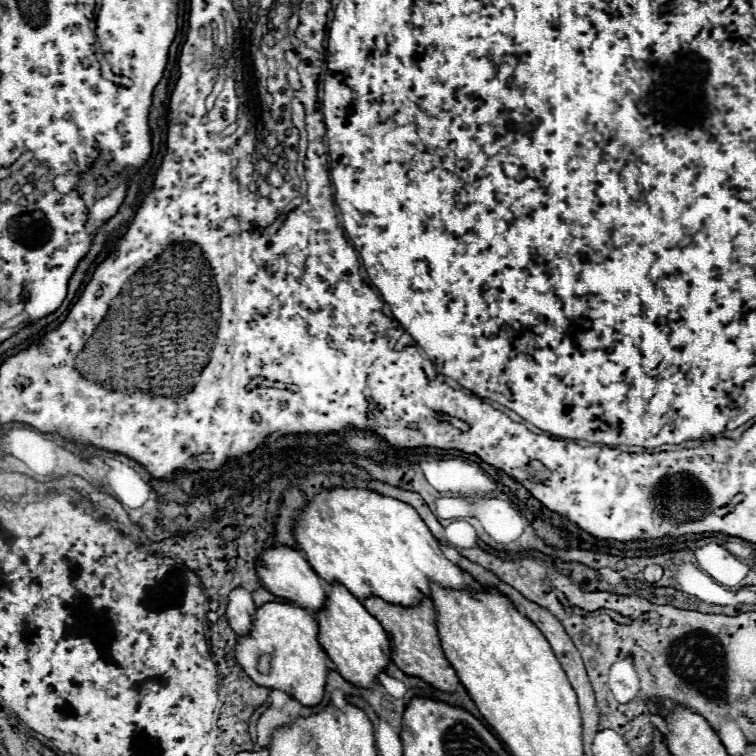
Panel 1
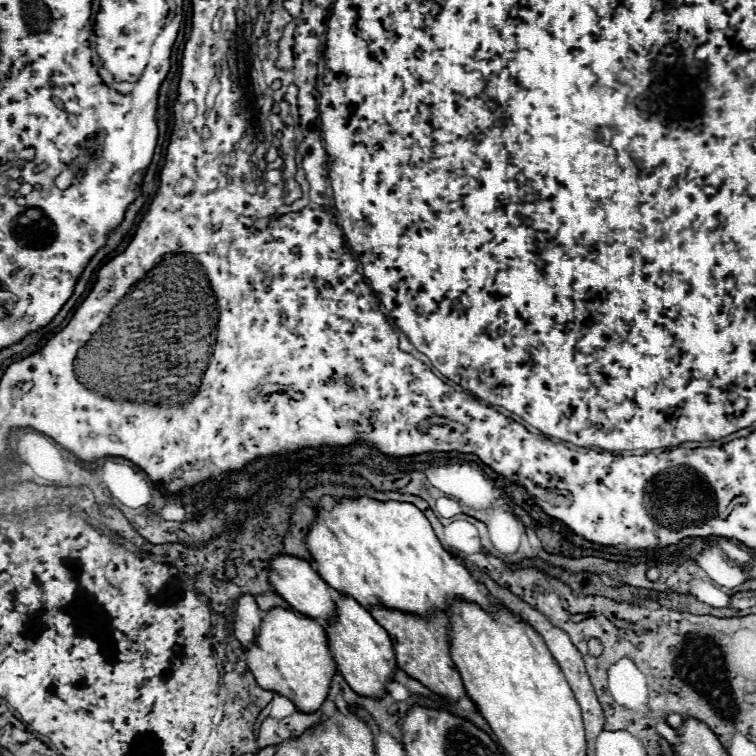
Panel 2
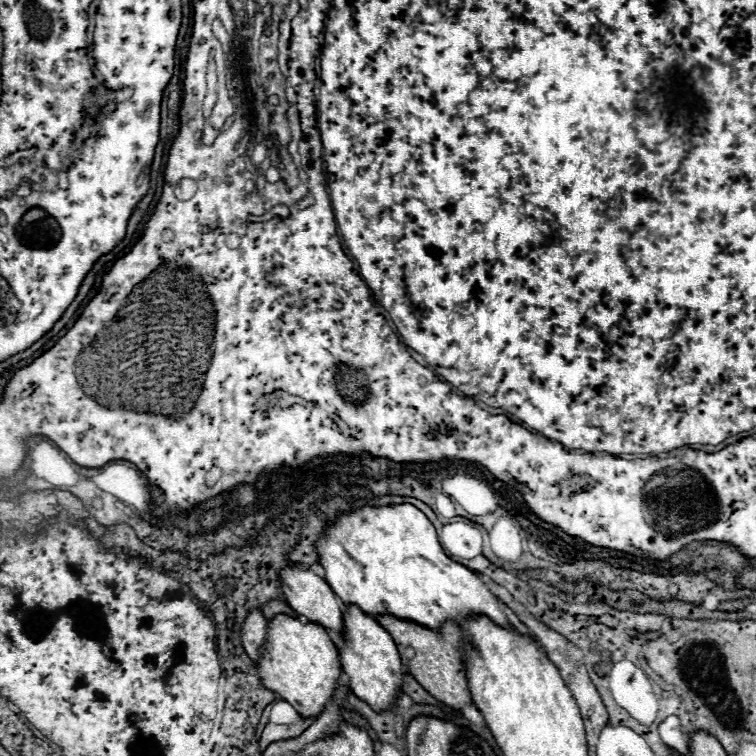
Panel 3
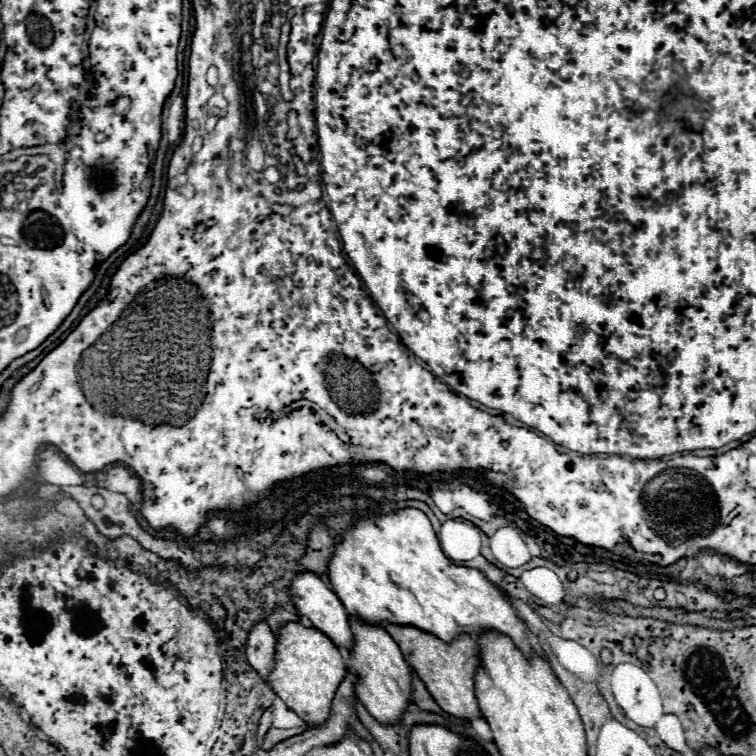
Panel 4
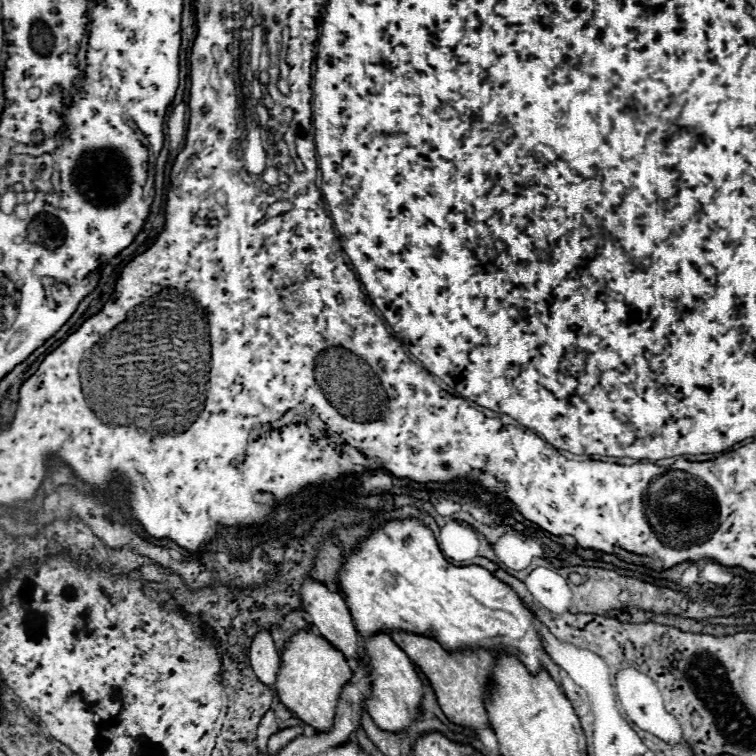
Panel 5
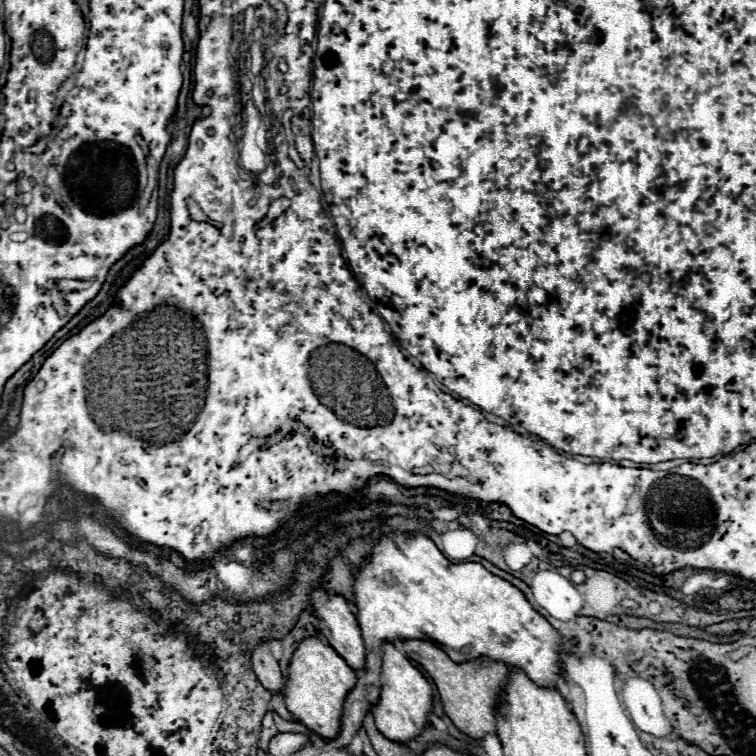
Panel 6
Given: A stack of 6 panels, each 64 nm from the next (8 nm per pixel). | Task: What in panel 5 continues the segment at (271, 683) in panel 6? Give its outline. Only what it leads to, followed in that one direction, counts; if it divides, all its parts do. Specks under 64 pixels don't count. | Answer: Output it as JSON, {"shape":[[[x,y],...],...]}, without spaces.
{"shape":[[[262,630],[254,636],[254,642],[250,644],[250,664],[262,684],[266,686],[276,684],[276,676],[280,670],[280,656],[274,648],[268,630]]]}

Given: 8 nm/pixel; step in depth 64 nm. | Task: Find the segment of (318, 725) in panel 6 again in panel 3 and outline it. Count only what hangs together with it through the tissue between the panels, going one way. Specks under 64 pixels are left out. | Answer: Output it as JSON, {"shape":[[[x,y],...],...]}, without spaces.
{"shape":[[[278,614],[268,624],[268,644],[256,668],[262,684],[292,704],[302,718],[316,718],[324,712],[324,706],[332,698],[342,674],[338,648],[330,640],[328,632],[314,622],[302,624],[300,620],[284,614]]]}

